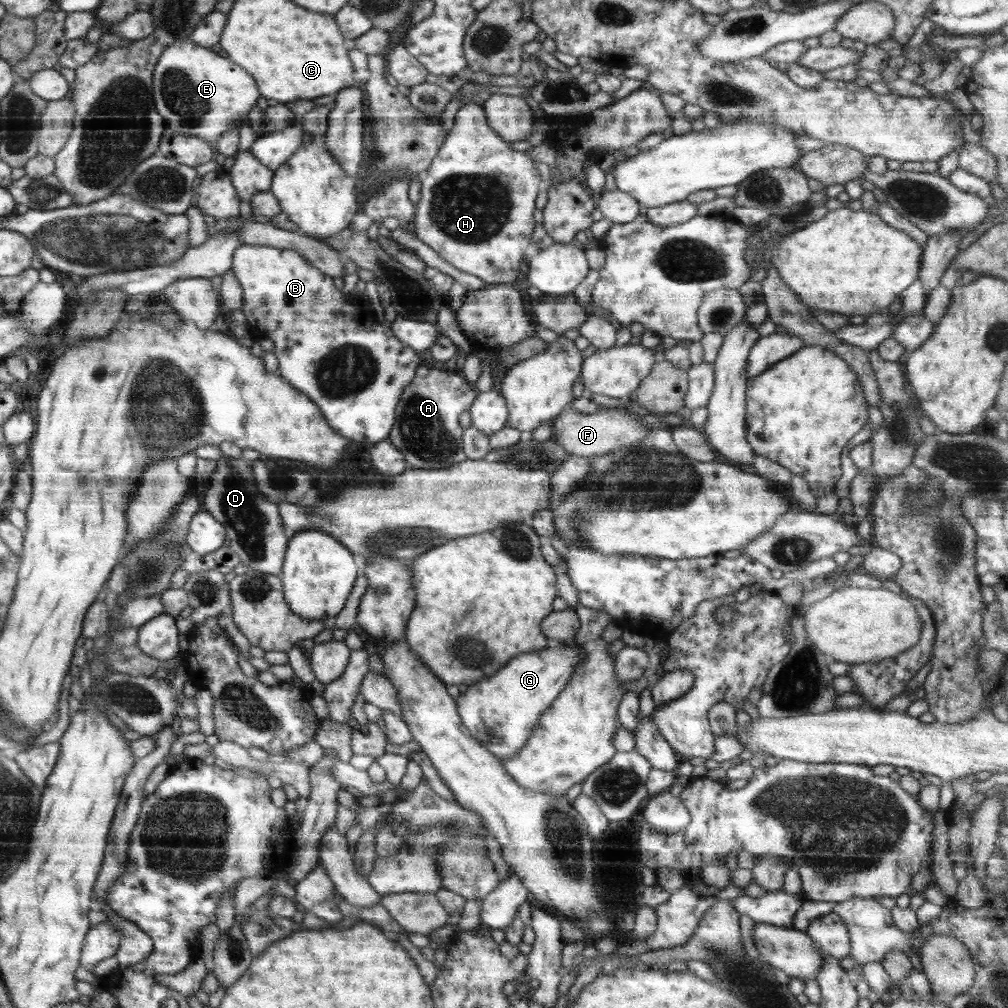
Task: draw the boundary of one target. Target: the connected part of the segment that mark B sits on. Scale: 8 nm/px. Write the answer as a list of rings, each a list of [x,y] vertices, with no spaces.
[[[240,245],[232,257],[231,272],[243,289],[241,310],[246,315],[248,327],[256,326],[261,337],[274,341],[272,352],[278,359],[279,374],[316,404],[330,428],[356,442],[374,444],[389,438],[401,394],[421,364],[419,353],[392,336],[388,324],[376,324],[370,326],[370,330],[360,324],[342,324],[338,302],[344,300],[344,295],[337,290],[332,277],[324,275],[293,248]]]

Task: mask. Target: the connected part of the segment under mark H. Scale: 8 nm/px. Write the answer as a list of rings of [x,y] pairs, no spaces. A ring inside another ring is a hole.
[[[466,102],[464,106],[461,106],[458,112],[455,114],[455,121],[452,129],[447,134],[445,141],[440,146],[436,156],[432,159],[430,166],[419,177],[421,185],[420,200],[416,203],[415,208],[415,235],[418,240],[422,240],[424,244],[428,244],[432,250],[435,250],[439,256],[446,262],[454,265],[458,271],[474,275],[488,285],[513,283],[516,281],[516,276],[519,275],[519,266],[525,260],[524,250],[528,248],[530,244],[530,238],[534,232],[534,226],[538,220],[534,212],[536,197],[539,195],[538,186],[542,182],[540,173],[536,169],[536,165],[532,159],[526,154],[526,152],[520,152],[512,148],[512,145],[503,138],[500,138],[496,134],[496,131],[490,128],[487,122],[487,116],[483,110],[483,106],[480,104],[474,104],[474,102]]]

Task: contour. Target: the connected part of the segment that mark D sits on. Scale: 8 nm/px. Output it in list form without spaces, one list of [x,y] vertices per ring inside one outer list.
[[[242,457],[220,458],[216,470],[202,485],[202,504],[204,511],[224,525],[226,545],[238,554],[242,564],[249,570],[280,576],[289,540],[280,520],[278,505],[266,500],[256,488],[252,461]]]

